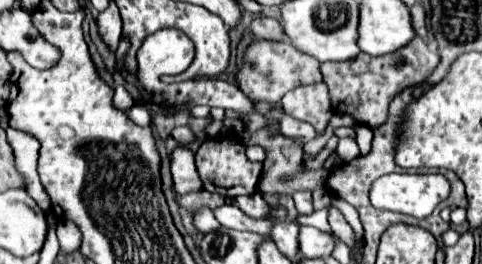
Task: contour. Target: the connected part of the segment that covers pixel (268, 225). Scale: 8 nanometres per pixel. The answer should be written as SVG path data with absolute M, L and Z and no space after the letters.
M228 202L220 208L214 210L214 216L218 218L218 222L226 228L232 228L232 230L248 230L248 232L256 232L256 234L270 234L272 232L272 226L274 222L272 220L260 220L256 222L254 218L248 218L236 204Z

